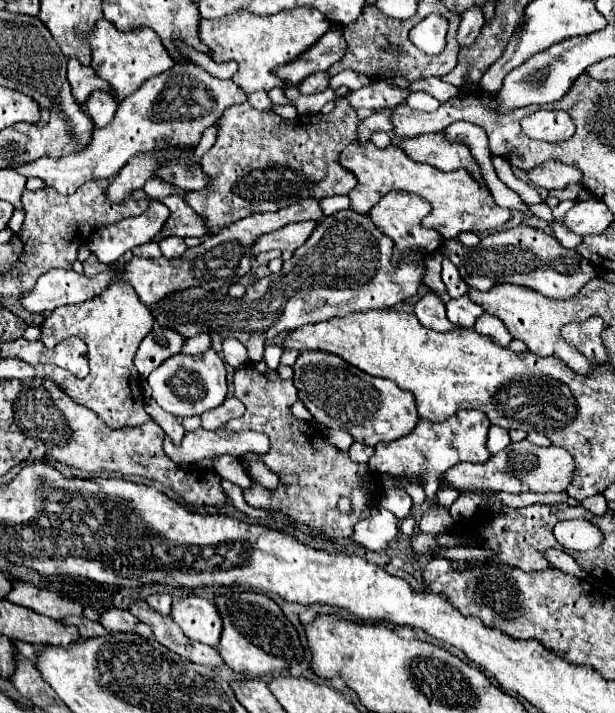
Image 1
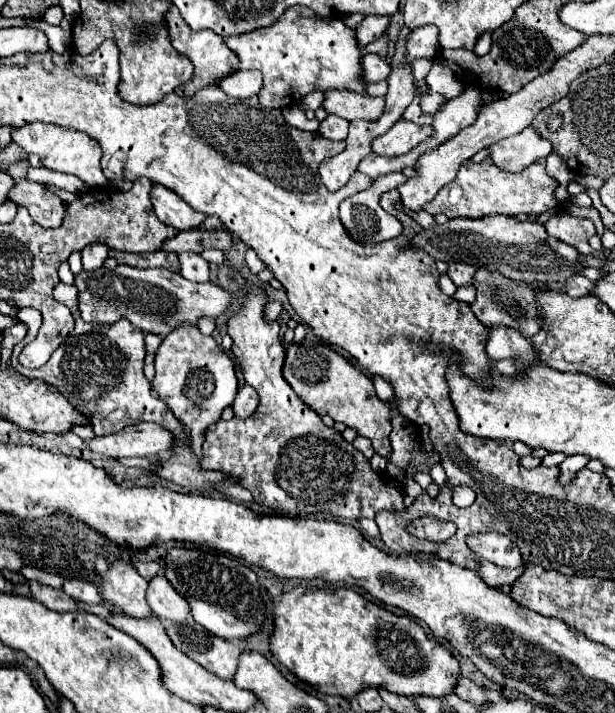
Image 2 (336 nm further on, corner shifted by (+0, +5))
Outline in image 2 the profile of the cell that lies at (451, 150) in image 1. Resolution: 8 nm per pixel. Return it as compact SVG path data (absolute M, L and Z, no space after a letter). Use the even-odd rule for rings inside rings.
M399 120L389 128L389 132L385 132L383 136L379 136L379 140L373 142L373 152L383 156L403 156L417 144L427 140L431 134L431 126L417 126L407 120Z

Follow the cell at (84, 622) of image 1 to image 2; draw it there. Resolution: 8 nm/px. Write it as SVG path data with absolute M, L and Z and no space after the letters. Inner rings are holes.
M35 580L27 582L29 588L31 588L31 596L39 602L43 602L49 610L55 610L55 612L69 612L69 610L77 610L77 604L75 600L71 600L63 590L57 590L57 588L51 588L51 586L43 586Z

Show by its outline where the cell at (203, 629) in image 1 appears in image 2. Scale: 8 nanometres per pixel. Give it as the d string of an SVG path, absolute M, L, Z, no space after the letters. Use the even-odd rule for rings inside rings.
M153 576L147 586L147 604L161 620L183 622L189 618L189 604L175 592L165 576Z

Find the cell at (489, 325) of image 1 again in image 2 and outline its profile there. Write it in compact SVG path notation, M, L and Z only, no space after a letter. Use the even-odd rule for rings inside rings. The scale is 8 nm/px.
M479 268L475 272L473 286L477 290L477 298L469 306L483 326L489 326L489 328L509 326L509 328L519 330L523 336L533 336L541 330L543 314L539 312L539 304L537 304L537 292L543 290L541 286L529 284L529 282L515 282L515 280L499 276L499 272L491 272L487 268Z

